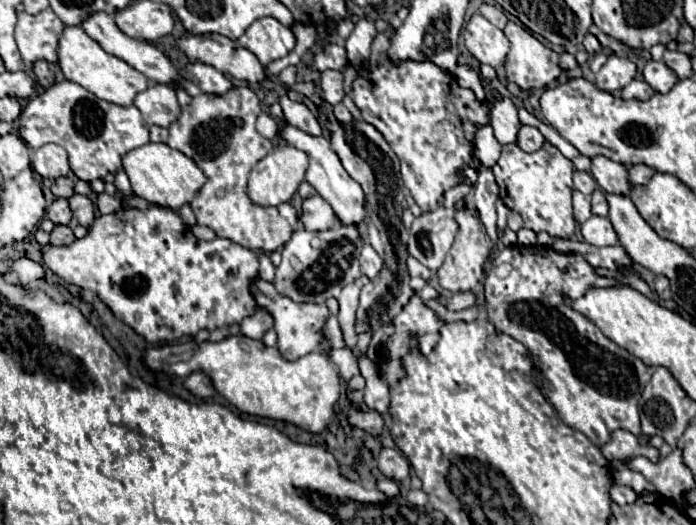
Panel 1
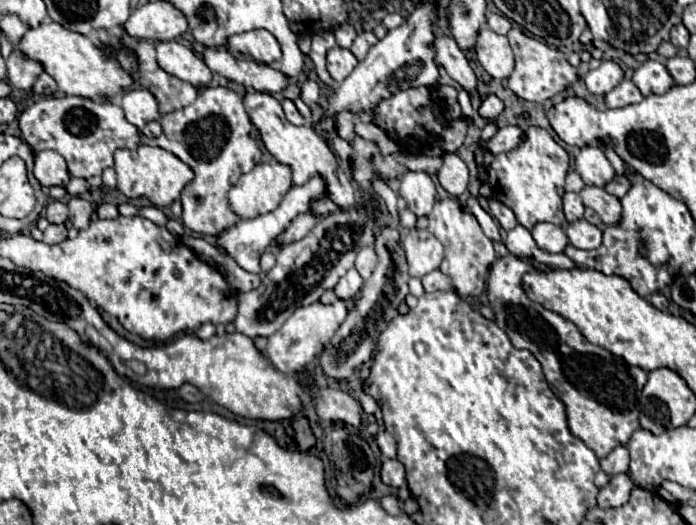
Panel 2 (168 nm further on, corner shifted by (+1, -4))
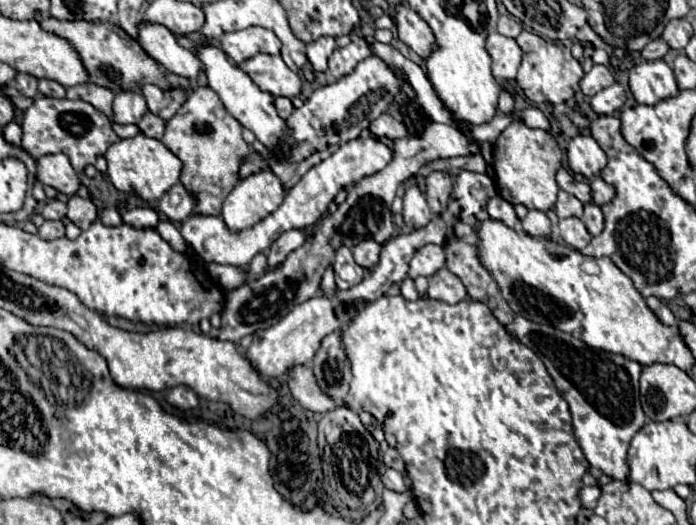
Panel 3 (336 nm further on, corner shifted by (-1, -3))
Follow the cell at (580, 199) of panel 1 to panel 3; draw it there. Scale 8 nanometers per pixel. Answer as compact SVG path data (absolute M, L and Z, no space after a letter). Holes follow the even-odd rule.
M559 190L557 202L555 202L555 214L557 214L559 218L569 218L569 216L581 218L581 214L583 214L583 204L581 204L575 196Z

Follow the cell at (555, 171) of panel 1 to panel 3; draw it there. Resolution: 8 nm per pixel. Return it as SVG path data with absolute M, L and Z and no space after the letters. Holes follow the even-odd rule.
M521 120L513 122L499 134L493 148L493 170L497 192L511 204L525 204L529 210L547 212L557 200L555 168L561 168L561 150L555 138L545 130L527 128Z

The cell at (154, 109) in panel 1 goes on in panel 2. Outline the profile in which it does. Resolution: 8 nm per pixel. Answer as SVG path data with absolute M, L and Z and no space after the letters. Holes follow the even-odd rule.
M131 89L131 91L123 93L119 103L121 103L121 107L125 105L127 121L133 123L139 129L143 129L151 121L159 121L161 119L159 101L147 89Z

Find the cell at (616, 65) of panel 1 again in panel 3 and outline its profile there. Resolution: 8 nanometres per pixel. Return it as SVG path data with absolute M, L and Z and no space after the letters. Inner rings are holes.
M595 64L595 66L581 78L579 86L581 86L581 92L583 92L585 96L595 96L597 92L601 92L601 90L607 88L607 86L611 86L613 82L615 82L615 78L613 78L613 74L609 72L609 68Z

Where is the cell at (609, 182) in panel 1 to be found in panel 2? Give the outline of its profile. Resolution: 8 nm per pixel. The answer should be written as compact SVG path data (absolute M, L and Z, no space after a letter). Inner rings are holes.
M585 147L575 157L575 169L587 185L605 187L615 177L615 169L599 147Z

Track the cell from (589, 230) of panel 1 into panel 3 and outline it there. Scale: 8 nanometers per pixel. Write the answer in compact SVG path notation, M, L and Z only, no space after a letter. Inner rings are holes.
M563 218L563 220L559 220L559 234L575 250L583 250L591 242L591 234L587 232L585 224L579 218Z

